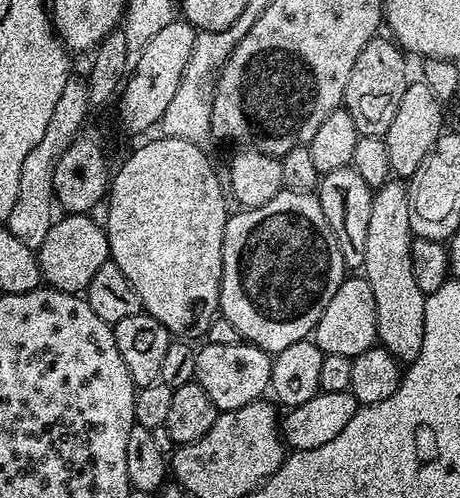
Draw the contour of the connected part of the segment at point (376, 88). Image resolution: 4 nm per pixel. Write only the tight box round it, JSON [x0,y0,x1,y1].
[343,36,409,137]

